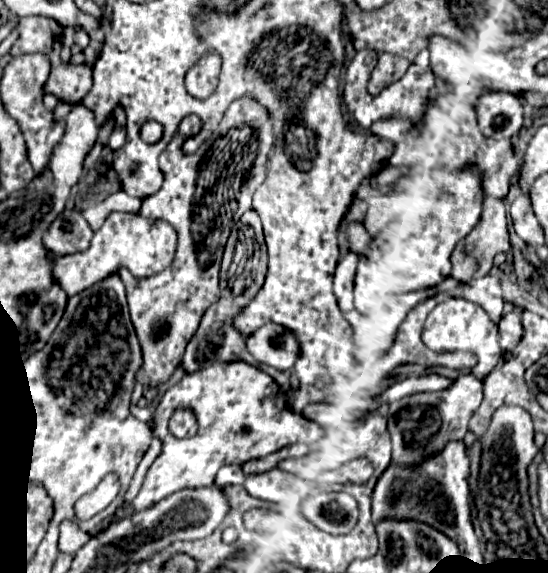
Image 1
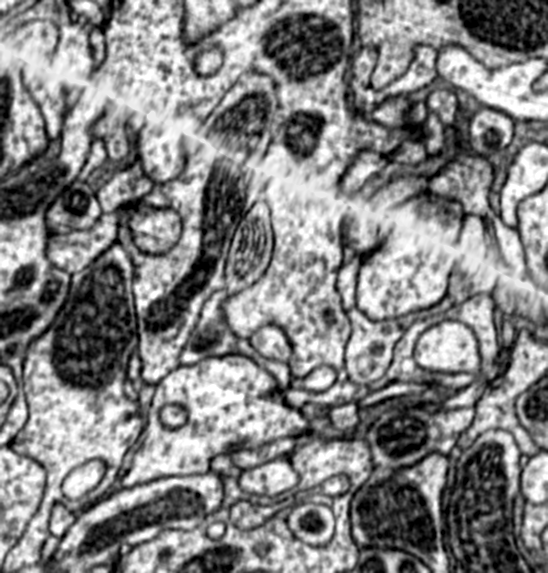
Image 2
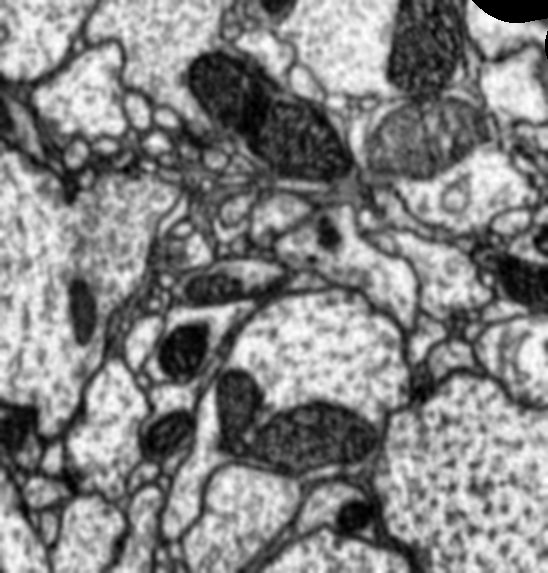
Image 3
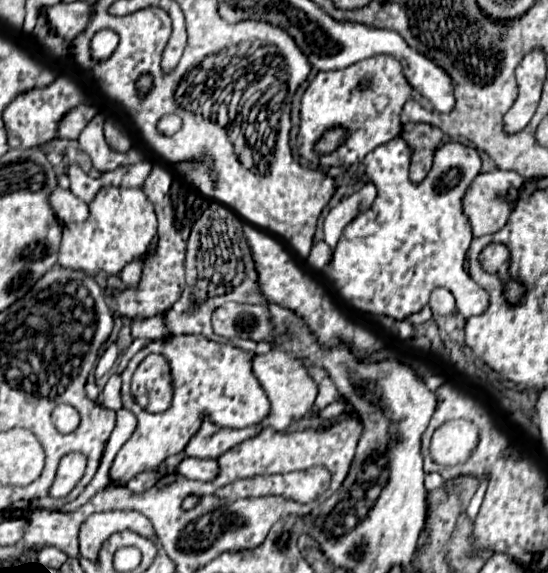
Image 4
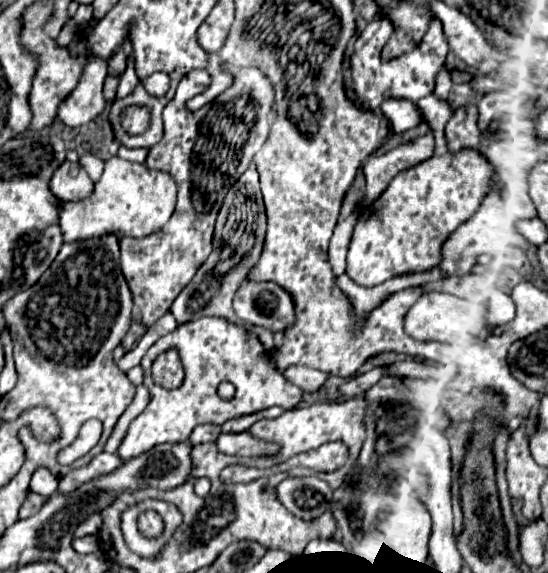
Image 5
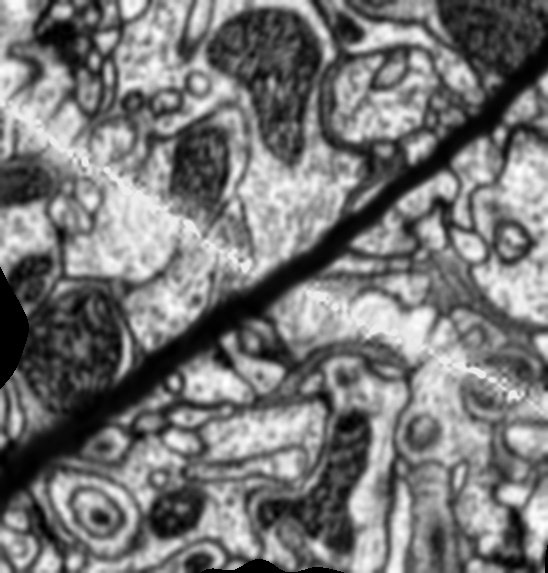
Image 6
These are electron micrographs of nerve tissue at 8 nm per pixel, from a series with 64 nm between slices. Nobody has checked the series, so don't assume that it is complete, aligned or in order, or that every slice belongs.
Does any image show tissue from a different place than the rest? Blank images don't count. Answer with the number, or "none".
3

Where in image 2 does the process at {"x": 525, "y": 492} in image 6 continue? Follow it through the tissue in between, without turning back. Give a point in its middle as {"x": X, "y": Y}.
{"x": 545, "y": 475}

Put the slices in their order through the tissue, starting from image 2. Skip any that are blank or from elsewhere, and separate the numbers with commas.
2, 1, 5, 6, 4

